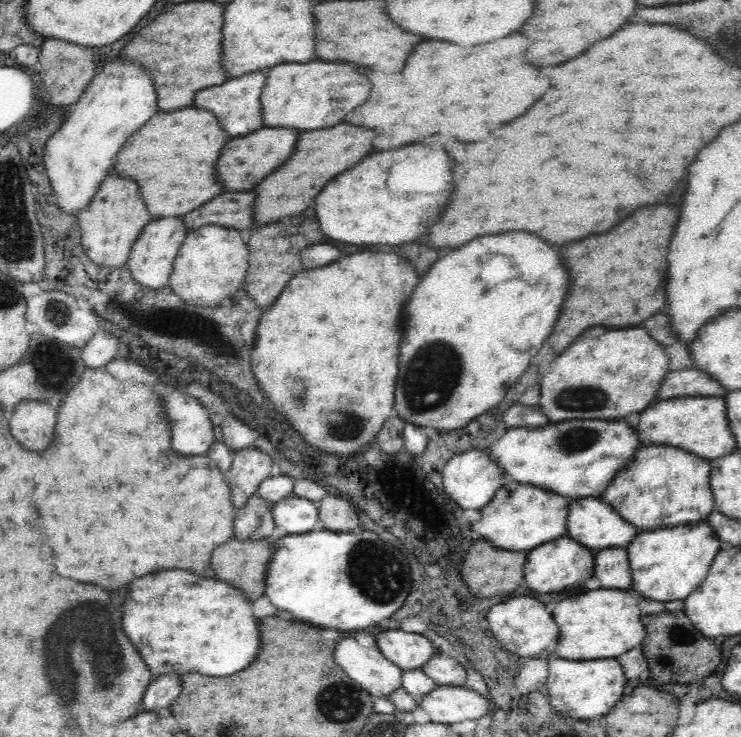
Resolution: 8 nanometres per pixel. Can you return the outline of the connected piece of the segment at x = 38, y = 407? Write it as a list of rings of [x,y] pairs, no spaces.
[[[22,400],[10,414],[10,430],[18,444],[26,450],[42,452],[54,438],[56,410],[46,402]]]

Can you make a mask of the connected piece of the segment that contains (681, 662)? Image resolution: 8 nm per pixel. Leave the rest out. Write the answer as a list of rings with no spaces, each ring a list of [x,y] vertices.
[[[664,610],[656,614],[642,615],[641,621],[646,629],[646,636],[640,647],[650,669],[650,684],[672,682],[693,687],[710,676],[720,664],[721,649],[714,645],[713,639],[706,638],[694,626],[683,610],[676,612]]]

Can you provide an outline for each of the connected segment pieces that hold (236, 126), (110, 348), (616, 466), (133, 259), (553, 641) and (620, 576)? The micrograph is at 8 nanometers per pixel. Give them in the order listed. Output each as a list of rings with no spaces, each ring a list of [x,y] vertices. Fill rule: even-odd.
[[[265,70],[245,74],[238,78],[228,78],[221,85],[208,87],[197,92],[194,107],[210,111],[221,124],[221,129],[232,138],[243,137],[263,126],[262,104],[260,95],[267,73]]]
[[[99,328],[81,348],[82,360],[90,368],[106,366],[118,352],[118,340]]]
[[[572,419],[548,422],[542,428],[507,428],[502,438],[484,449],[491,452],[509,479],[578,500],[602,495],[641,445],[637,429],[624,419]]]
[[[166,216],[154,218],[148,222],[138,238],[132,245],[128,254],[127,265],[131,270],[133,279],[143,287],[158,290],[164,288],[164,284],[169,282],[169,275],[173,266],[173,261],[180,251],[180,246],[186,238],[187,232],[181,217]]]
[[[530,596],[504,598],[504,602],[493,605],[487,612],[487,620],[492,635],[498,639],[502,648],[514,653],[517,659],[550,659],[555,656],[559,639],[559,628],[552,613],[547,612],[544,604]]]
[[[622,548],[594,551],[594,580],[598,587],[629,591],[632,575],[628,568],[628,552]]]

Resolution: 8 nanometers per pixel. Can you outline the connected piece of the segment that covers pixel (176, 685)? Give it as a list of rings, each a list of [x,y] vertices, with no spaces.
[[[168,674],[153,678],[142,696],[142,710],[159,712],[161,708],[170,706],[182,690],[182,679],[178,674]]]

